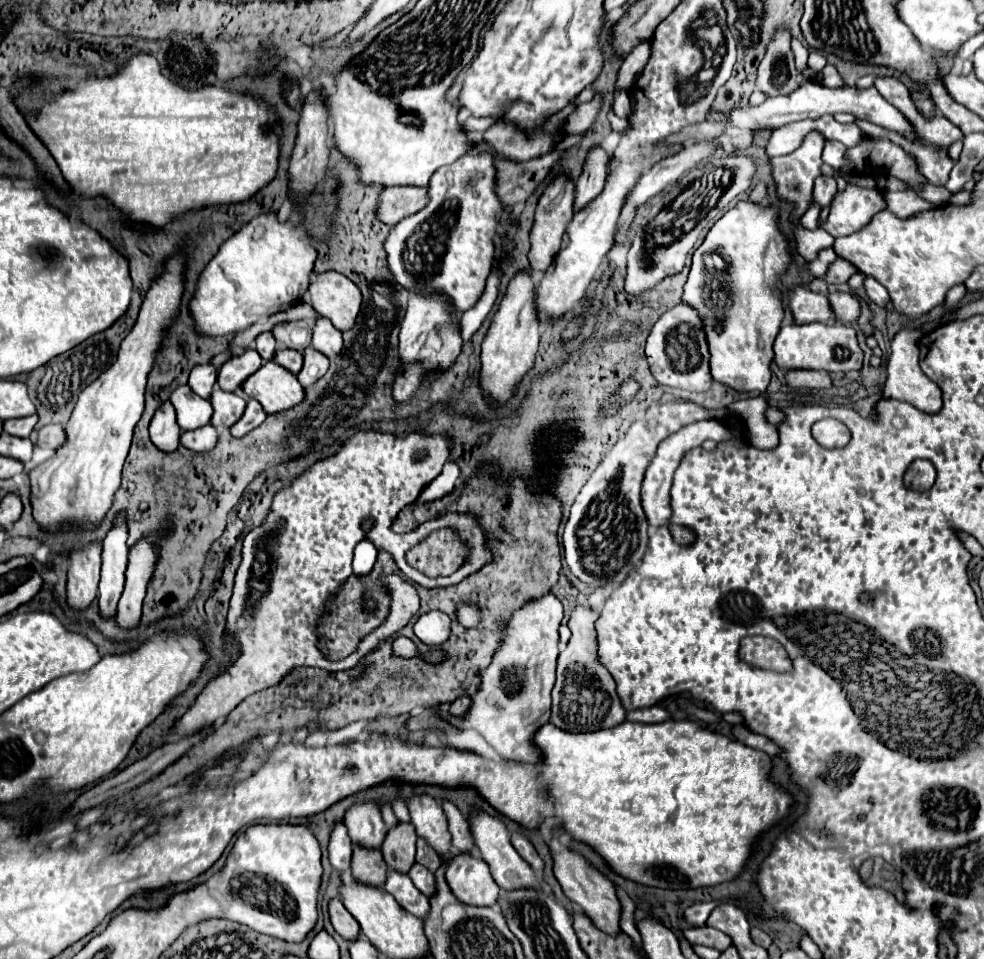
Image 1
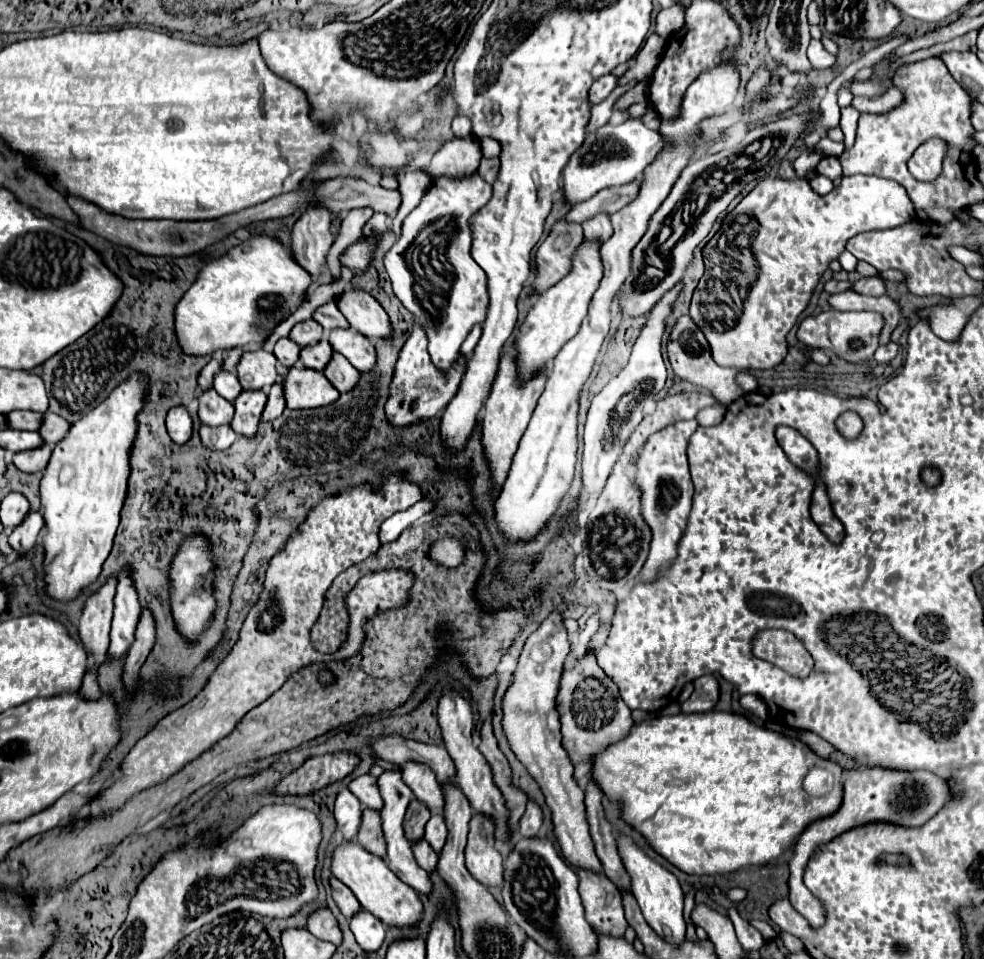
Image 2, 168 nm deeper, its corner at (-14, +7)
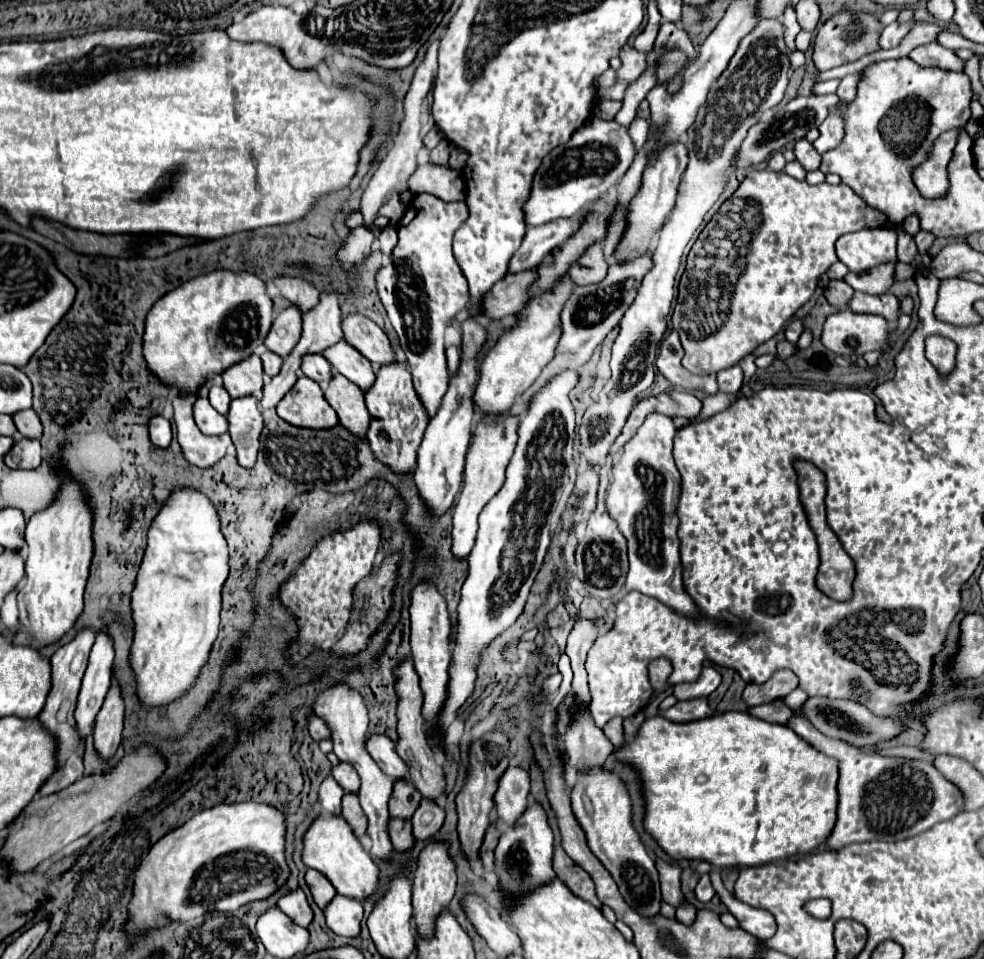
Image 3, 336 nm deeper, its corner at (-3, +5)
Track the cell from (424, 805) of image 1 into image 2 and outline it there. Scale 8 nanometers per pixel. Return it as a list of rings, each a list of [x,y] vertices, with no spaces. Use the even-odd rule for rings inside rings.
[[[406,763],[402,767],[402,779],[412,789],[416,799],[430,811],[444,809],[444,791],[438,785],[434,773],[420,763]]]

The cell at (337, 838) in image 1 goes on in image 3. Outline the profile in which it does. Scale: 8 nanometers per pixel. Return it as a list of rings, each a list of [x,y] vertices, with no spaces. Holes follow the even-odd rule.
[[[331,775],[327,779],[323,779],[323,783],[319,787],[319,799],[321,799],[323,809],[337,815],[343,795],[345,795],[345,791],[339,787],[339,783],[335,783],[335,779],[331,779]]]

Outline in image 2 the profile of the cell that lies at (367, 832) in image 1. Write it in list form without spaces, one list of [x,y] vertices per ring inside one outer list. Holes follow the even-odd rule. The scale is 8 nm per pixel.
[[[362,775],[358,779],[354,779],[348,789],[358,797],[358,801],[368,807],[368,809],[374,809],[374,811],[382,811],[384,807],[384,801],[382,801],[382,795],[380,795],[380,789],[378,789],[378,781],[376,777],[372,775]]]

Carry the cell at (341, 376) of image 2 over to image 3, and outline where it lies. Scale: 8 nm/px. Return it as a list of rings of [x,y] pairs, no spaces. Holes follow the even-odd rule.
[[[333,375],[331,383],[325,389],[325,401],[337,411],[339,423],[359,439],[367,439],[367,429],[371,423],[371,415],[365,407],[363,391],[355,387],[343,375]]]

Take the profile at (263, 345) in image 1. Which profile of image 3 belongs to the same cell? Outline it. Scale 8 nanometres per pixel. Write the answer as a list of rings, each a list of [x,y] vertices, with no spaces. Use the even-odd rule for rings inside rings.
[[[261,349],[261,351],[259,351],[259,357],[261,357],[261,361],[263,361],[263,371],[265,371],[265,375],[275,377],[275,375],[279,373],[279,367],[281,367],[283,359],[281,359],[279,355],[267,351],[267,349]]]

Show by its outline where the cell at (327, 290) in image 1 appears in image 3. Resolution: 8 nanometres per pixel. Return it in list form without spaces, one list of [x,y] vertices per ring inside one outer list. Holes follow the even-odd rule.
[[[351,313],[343,317],[341,327],[343,327],[345,341],[353,345],[373,365],[389,365],[397,361],[383,329],[375,325],[371,319],[367,319],[365,315]]]

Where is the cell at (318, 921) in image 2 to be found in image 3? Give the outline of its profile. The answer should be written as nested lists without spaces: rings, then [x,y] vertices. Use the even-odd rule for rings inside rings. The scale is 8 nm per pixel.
[[[295,889],[295,891],[289,891],[287,895],[283,895],[279,901],[277,901],[277,907],[287,913],[295,923],[299,923],[301,927],[307,927],[313,919],[313,911],[307,903],[307,897],[301,889]]]

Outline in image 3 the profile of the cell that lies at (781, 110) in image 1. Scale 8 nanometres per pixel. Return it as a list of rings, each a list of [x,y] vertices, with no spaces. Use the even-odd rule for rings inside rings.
[[[601,117],[587,119],[567,145],[559,145],[543,157],[543,163],[533,175],[529,197],[523,203],[525,223],[545,225],[553,219],[567,219],[583,213],[595,199],[623,179],[633,157],[635,149],[631,147],[631,139],[627,139],[627,127]]]

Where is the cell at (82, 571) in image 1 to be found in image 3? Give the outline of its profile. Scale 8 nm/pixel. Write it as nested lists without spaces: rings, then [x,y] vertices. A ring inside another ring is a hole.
[[[83,631],[83,635],[77,635],[69,645],[59,647],[51,657],[51,689],[43,705],[43,711],[39,711],[37,719],[41,727],[47,729],[55,739],[55,771],[51,775],[51,791],[39,791],[39,795],[53,795],[83,777],[81,757],[85,745],[79,743],[79,739],[75,739],[73,711],[75,711],[75,699],[79,695],[79,683],[83,679],[93,643],[95,643],[95,635],[91,635],[91,631]]]

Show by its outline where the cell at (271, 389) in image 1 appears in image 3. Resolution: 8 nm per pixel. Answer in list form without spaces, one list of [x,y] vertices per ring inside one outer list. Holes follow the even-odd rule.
[[[307,377],[305,391],[297,393],[291,389],[277,405],[277,415],[295,427],[307,429],[331,429],[339,423],[333,407],[323,397],[319,383]]]

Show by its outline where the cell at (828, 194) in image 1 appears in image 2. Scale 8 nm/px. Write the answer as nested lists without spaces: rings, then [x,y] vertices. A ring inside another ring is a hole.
[[[826,157],[826,159],[822,159],[822,161],[818,163],[816,171],[818,171],[820,175],[832,179],[832,181],[838,179],[838,177],[842,177],[842,169],[840,169],[840,161],[838,161],[838,157]]]

